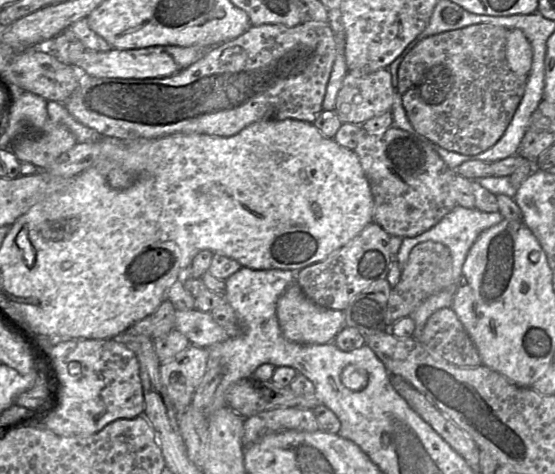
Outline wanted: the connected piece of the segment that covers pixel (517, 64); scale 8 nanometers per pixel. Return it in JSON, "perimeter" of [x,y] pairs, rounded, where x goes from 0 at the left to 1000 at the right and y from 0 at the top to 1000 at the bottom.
{"perimeter":[[[933,59],[914,65],[912,127],[917,143],[932,158],[953,158],[960,105],[944,68]]]}

